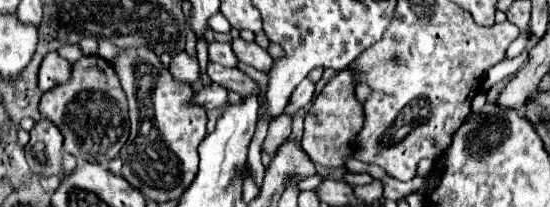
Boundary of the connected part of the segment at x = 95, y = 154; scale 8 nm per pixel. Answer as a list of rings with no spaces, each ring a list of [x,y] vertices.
[[[82,56],[72,64],[68,82],[50,88],[40,100],[40,112],[64,134],[64,150],[82,162],[108,166],[128,140],[128,104],[112,64],[100,56]]]

